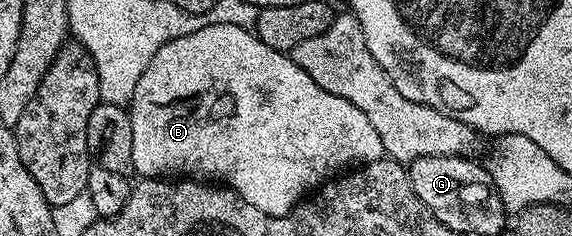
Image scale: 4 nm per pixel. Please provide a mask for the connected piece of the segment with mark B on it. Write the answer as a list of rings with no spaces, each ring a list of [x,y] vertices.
[[[229,25],[202,27],[202,31],[194,31],[190,35],[182,35],[178,39],[174,39],[170,43],[166,43],[162,46],[150,59],[146,71],[142,71],[142,79],[138,79],[138,87],[134,87],[134,99],[128,109],[128,114],[130,115],[130,127],[134,131],[134,159],[132,160],[132,168],[137,174],[140,172],[139,176],[141,178],[191,179],[201,183],[219,183],[221,186],[234,190],[242,199],[246,199],[246,203],[250,203],[250,207],[258,207],[258,211],[262,211],[271,217],[281,217],[289,213],[294,206],[300,204],[305,195],[311,194],[313,190],[323,185],[324,182],[329,180],[333,175],[339,174],[345,167],[351,166],[353,163],[378,161],[385,156],[384,148],[382,147],[382,139],[378,139],[378,131],[374,131],[374,126],[370,124],[370,119],[366,119],[366,115],[362,115],[362,111],[358,111],[358,107],[354,107],[354,103],[346,103],[346,99],[342,99],[338,95],[330,95],[330,91],[322,91],[322,87],[318,87],[318,83],[314,83],[314,79],[310,79],[310,75],[306,75],[306,71],[302,71],[302,67],[298,67],[298,63],[294,63],[289,54],[279,53],[270,47],[266,47],[266,43],[262,43],[262,39],[258,39],[252,29],[243,29],[242,27],[230,27]]]

